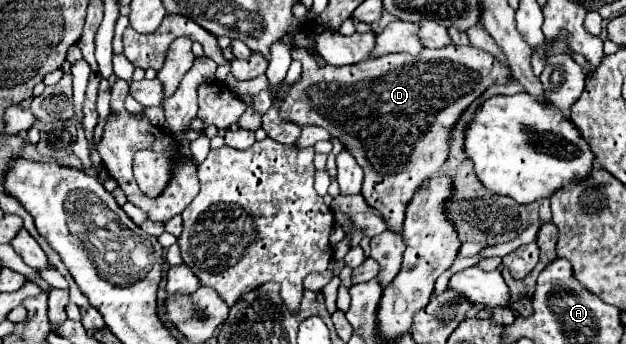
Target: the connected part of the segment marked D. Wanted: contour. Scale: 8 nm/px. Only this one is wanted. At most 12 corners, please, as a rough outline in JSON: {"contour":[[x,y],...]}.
{"contour":[[475,47],[317,67],[281,115],[339,139],[403,229],[451,131],[511,67]]}

